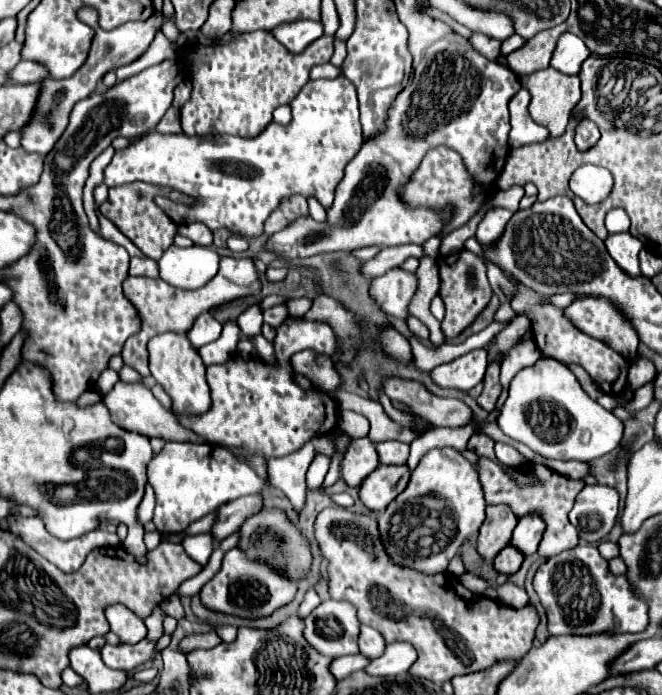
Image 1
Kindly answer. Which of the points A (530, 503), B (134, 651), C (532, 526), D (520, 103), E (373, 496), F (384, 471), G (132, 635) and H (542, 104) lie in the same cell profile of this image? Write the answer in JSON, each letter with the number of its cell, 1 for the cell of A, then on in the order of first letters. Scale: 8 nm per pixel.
{"A":1,"B":2,"C":3,"D":4,"E":5,"F":5,"G":6,"H":7}

